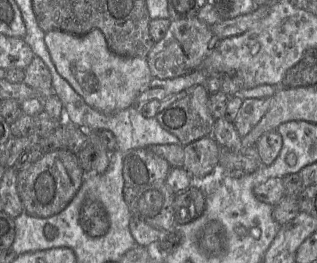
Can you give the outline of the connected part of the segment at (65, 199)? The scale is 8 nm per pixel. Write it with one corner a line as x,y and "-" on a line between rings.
68,149
45,153
29,167
17,173
17,191
27,214
47,218
58,214
71,202
83,182
85,171
77,155

